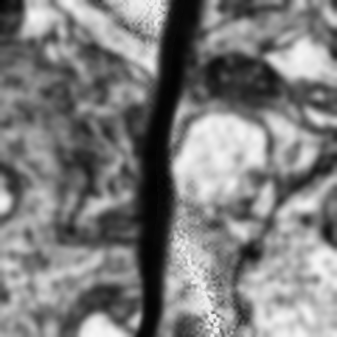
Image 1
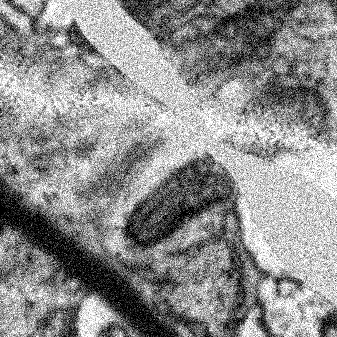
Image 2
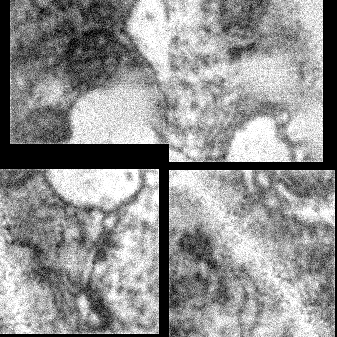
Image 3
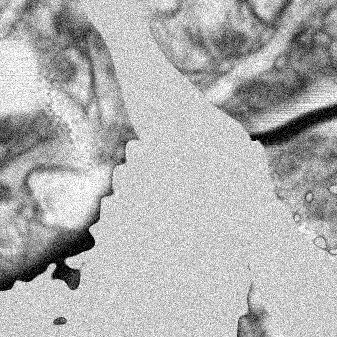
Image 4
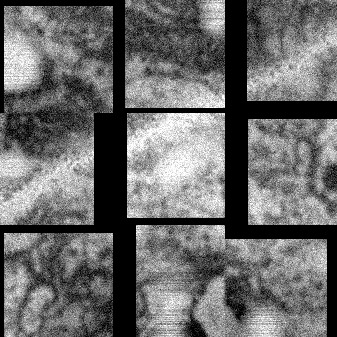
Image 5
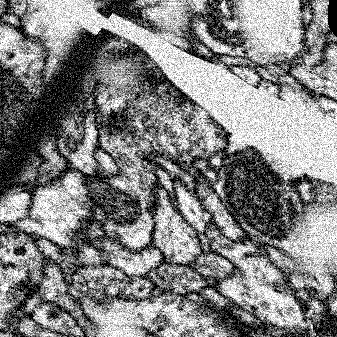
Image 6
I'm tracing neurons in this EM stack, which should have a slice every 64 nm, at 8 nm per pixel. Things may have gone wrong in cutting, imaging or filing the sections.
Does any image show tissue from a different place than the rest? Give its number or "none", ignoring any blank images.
6

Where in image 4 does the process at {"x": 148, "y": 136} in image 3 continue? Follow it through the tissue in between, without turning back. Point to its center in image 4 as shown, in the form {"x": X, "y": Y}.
{"x": 65, "y": 202}

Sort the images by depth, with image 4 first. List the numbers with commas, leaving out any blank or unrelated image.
4, 1, 3, 2, 5

